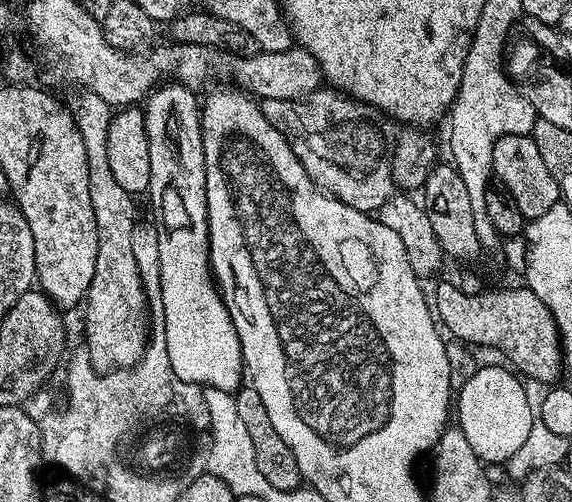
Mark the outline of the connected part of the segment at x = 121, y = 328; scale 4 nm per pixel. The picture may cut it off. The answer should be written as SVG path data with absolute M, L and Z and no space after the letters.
M79 90L76 96L66 97L67 109L71 111L77 130L85 141L85 158L89 158L89 199L93 201L93 214L97 218L97 266L93 270L93 282L85 297L87 308L87 345L85 351L91 365L101 372L116 368L134 368L143 358L149 339L147 324L147 292L143 289L143 276L139 273L139 260L135 257L135 200L117 182L113 169L109 166L109 122L113 115L113 105L105 102L96 92Z

